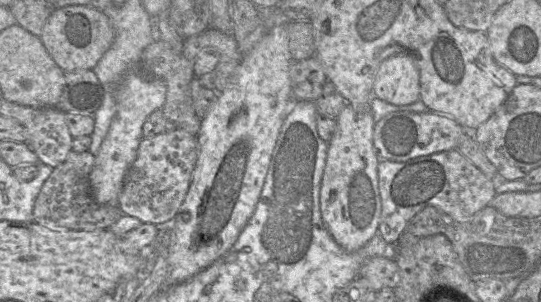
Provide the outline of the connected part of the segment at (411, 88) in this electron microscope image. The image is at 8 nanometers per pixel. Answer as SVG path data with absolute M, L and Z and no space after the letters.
M397 54L381 62L375 74L373 97L404 106L420 100L420 78L410 54Z

